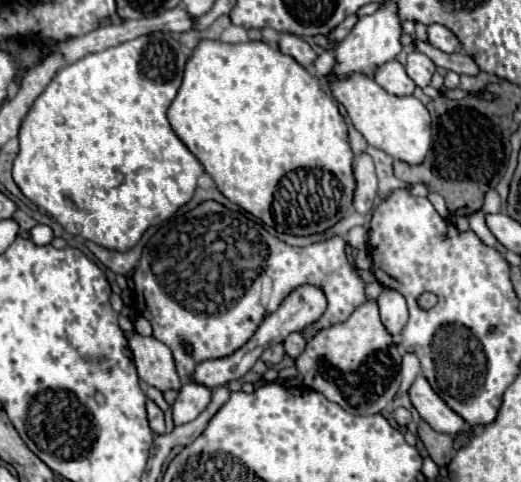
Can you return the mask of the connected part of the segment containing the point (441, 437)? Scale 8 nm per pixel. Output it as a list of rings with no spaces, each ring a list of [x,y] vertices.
[[[420,420],[418,424],[418,438],[424,442],[430,458],[438,464],[438,466],[448,466],[454,454],[454,438],[450,434],[442,434],[436,432],[434,428],[430,428],[428,422]]]

